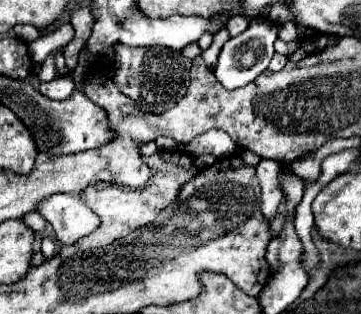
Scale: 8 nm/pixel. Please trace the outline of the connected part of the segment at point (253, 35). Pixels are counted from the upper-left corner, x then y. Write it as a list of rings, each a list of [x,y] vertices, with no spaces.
[[[253,19],[249,23],[249,27],[237,35],[237,37],[231,37],[221,53],[219,53],[219,63],[215,67],[215,77],[219,79],[219,83],[225,87],[225,89],[237,89],[237,87],[243,87],[251,81],[255,81],[267,67],[269,67],[269,61],[273,57],[273,43],[277,39],[277,27],[275,23],[271,23],[269,19]]]

